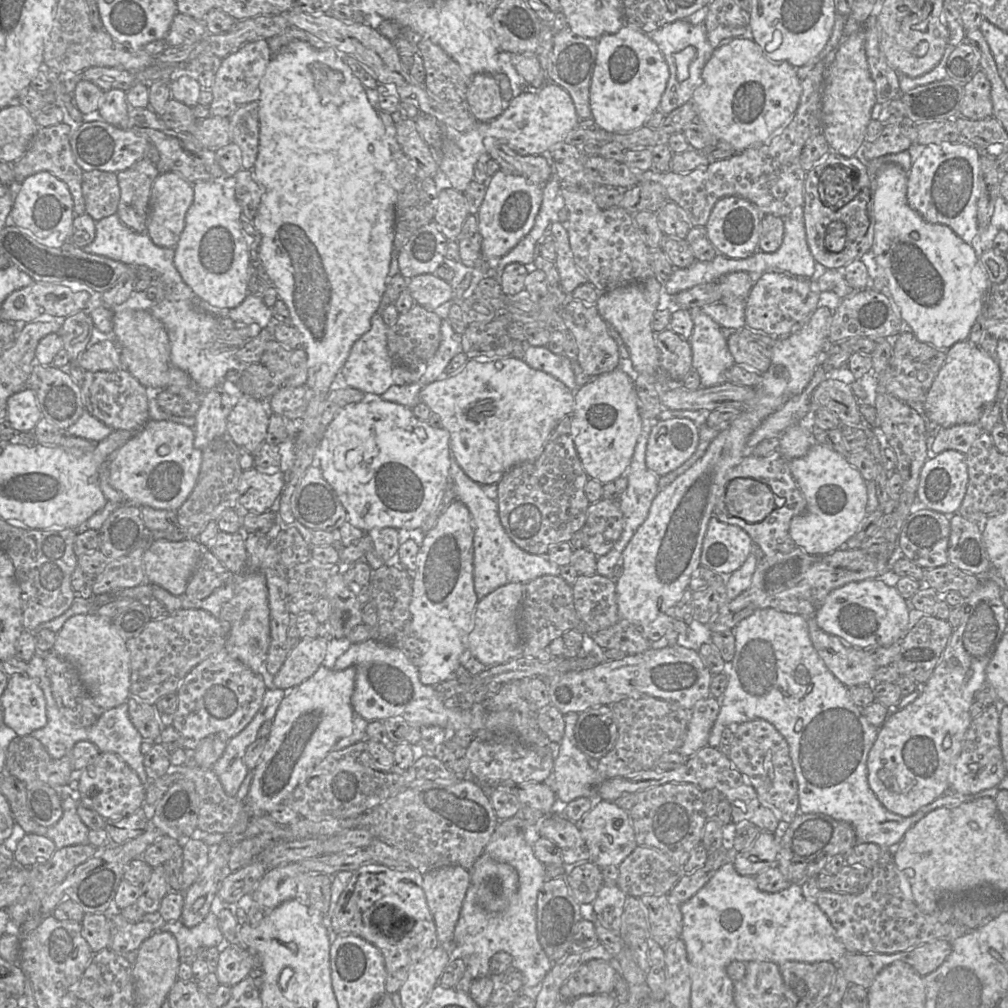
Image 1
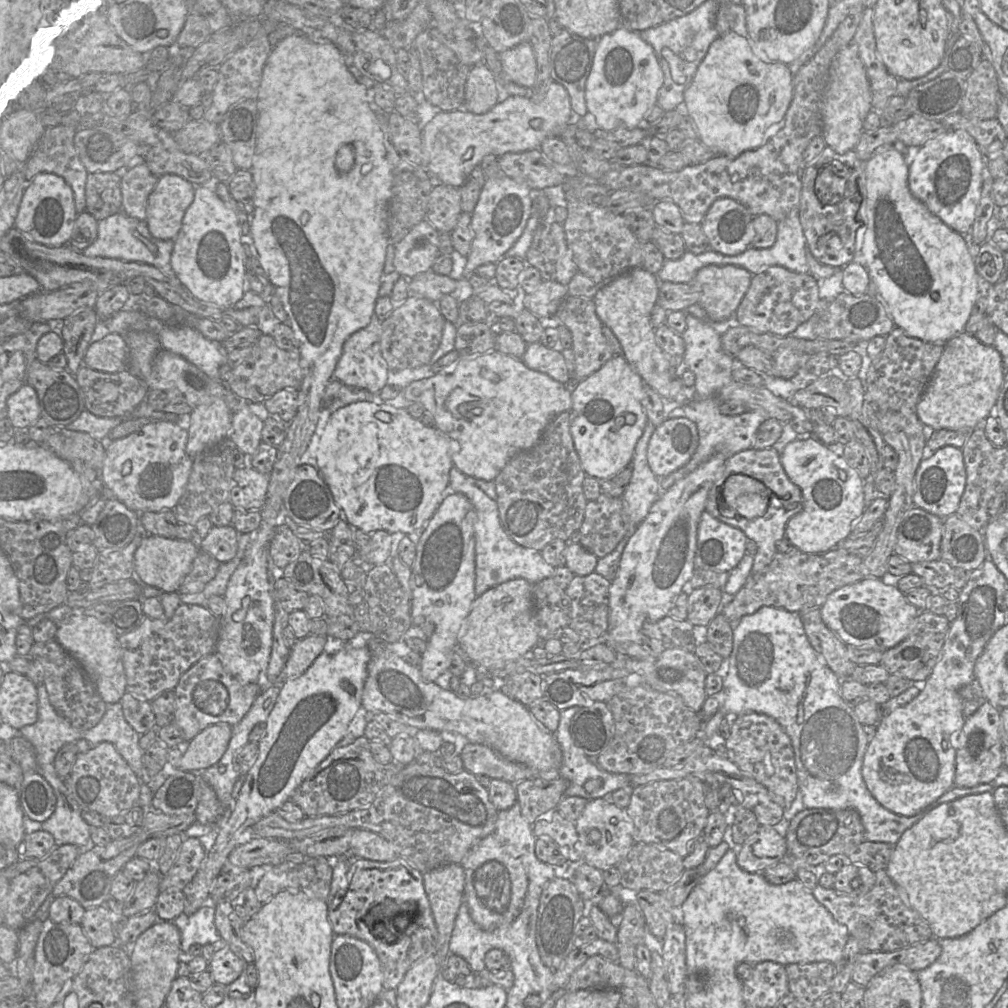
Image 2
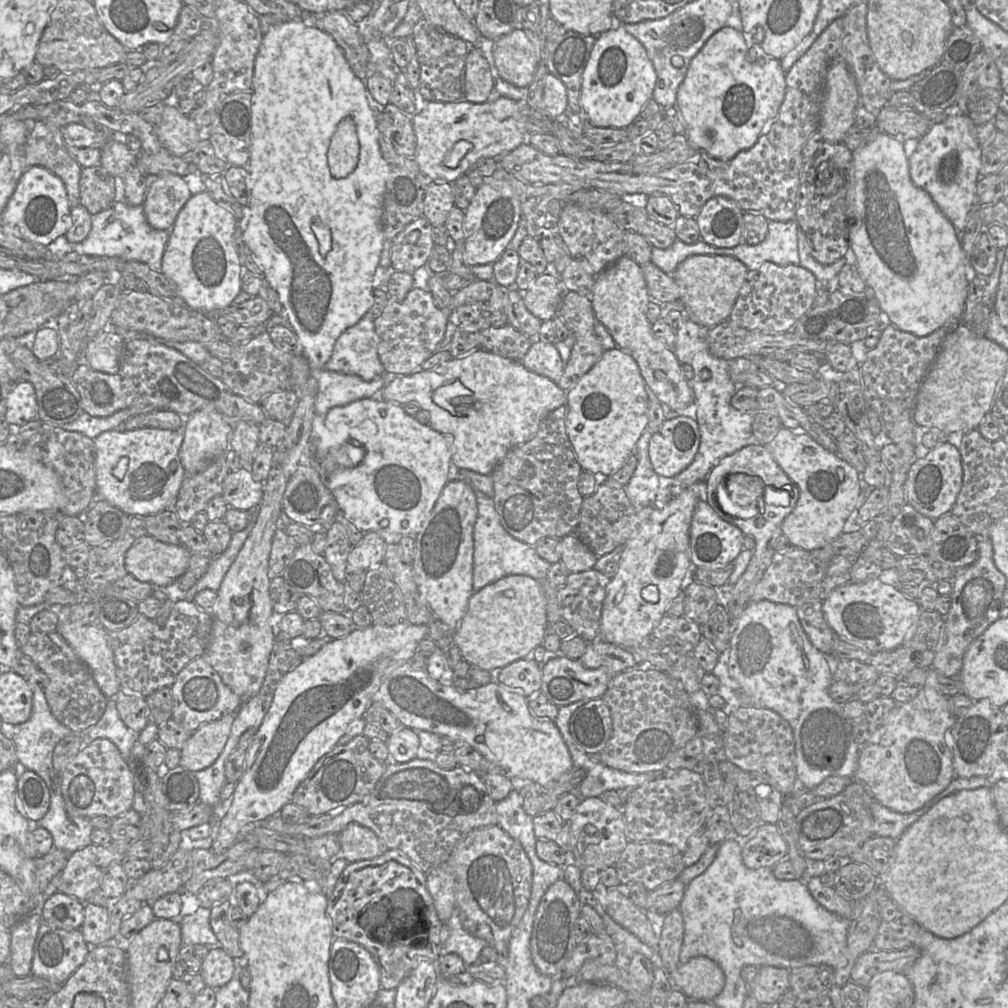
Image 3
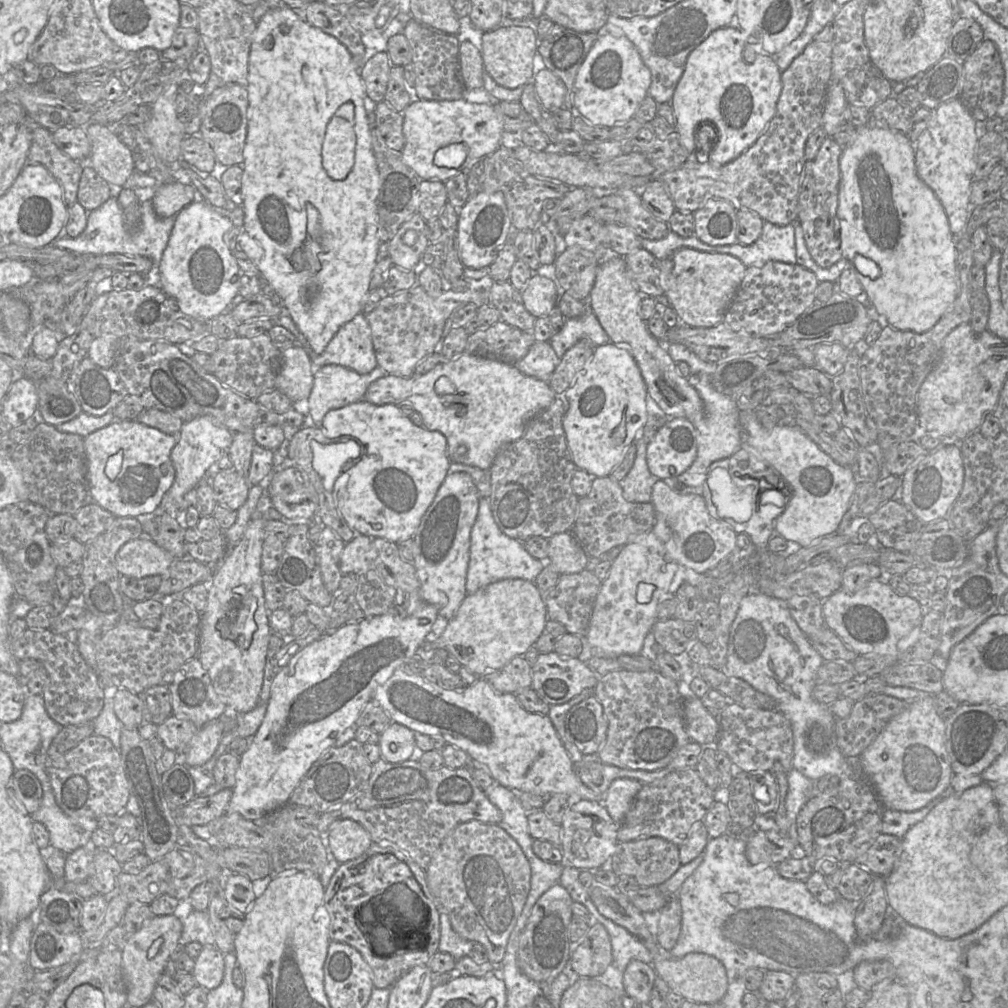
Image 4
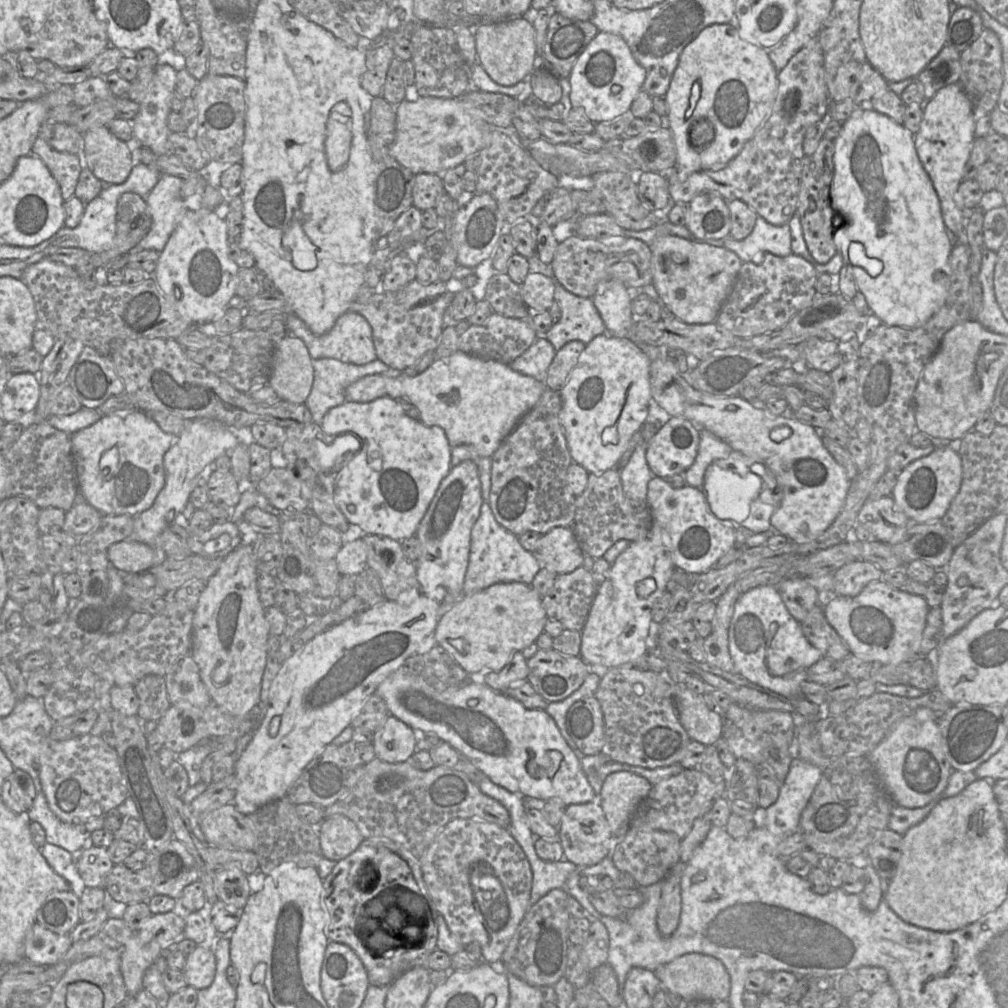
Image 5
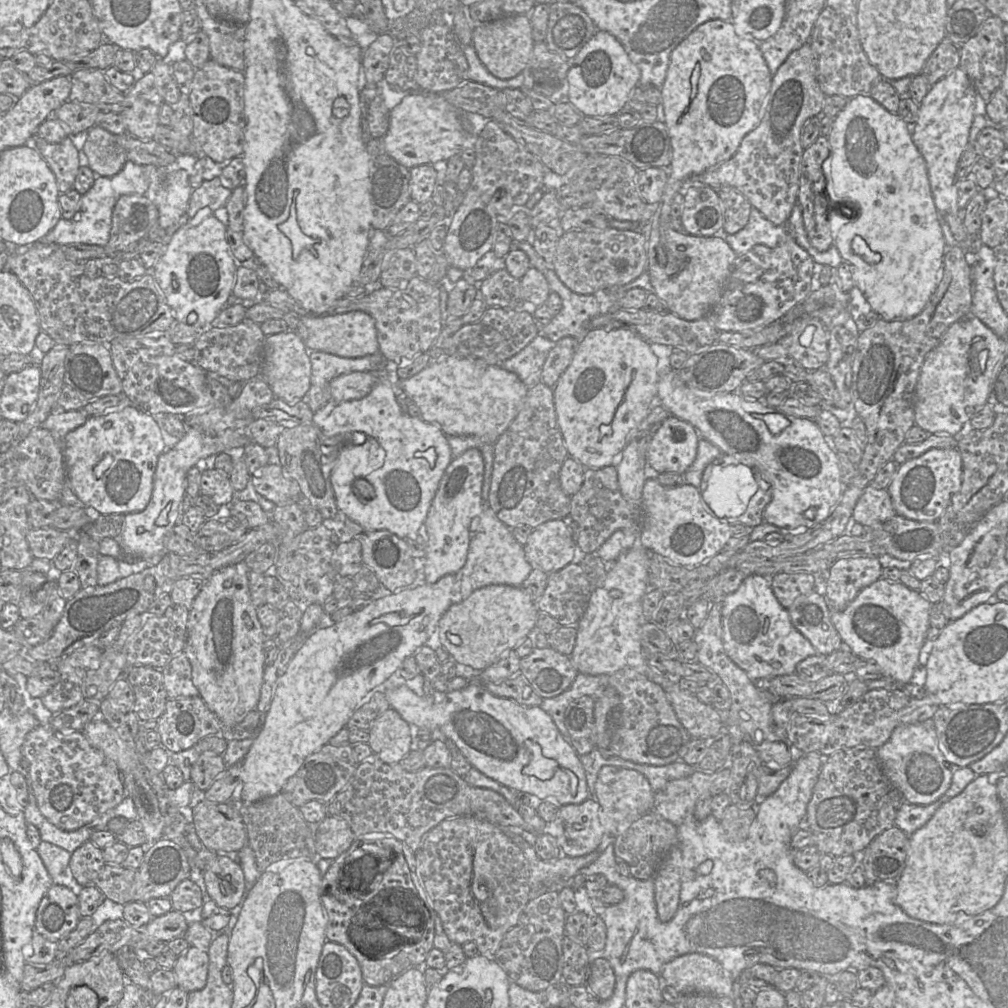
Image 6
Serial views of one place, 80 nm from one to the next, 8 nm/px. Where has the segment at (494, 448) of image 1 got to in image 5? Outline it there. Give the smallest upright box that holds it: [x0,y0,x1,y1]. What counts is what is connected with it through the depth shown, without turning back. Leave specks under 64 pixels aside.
[345,351,546,457]

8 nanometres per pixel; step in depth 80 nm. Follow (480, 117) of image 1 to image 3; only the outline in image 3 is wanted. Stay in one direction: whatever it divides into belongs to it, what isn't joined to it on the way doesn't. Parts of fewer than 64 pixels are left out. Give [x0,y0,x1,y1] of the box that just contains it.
[464,45,494,104]

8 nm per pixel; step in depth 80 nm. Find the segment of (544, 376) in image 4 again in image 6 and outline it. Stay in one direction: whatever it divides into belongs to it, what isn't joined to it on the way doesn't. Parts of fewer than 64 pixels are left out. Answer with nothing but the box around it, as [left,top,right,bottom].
[500,333,554,388]

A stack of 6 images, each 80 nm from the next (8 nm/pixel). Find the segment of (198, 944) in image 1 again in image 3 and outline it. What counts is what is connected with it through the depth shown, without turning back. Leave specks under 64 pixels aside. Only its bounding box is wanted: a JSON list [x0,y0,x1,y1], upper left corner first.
[180,907,220,948]

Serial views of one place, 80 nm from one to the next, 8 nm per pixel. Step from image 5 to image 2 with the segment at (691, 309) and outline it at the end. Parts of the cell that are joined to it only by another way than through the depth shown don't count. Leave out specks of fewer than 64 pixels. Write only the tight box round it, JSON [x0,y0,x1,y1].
[691,265,752,322]

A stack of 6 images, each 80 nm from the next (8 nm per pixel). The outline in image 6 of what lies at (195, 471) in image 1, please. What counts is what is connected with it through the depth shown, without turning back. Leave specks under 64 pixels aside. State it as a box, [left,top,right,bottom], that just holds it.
[63,405,166,514]

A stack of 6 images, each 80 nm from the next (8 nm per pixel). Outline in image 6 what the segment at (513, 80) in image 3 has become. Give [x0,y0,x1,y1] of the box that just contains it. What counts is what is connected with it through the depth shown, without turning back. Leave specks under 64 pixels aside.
[472,15,535,80]

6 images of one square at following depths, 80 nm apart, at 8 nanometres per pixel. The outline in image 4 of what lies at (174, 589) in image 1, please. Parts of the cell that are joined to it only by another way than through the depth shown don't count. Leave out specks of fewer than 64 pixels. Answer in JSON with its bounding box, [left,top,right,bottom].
[116,537,174,578]

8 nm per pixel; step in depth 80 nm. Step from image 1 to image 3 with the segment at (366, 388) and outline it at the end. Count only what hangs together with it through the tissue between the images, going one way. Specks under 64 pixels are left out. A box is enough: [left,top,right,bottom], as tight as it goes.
[325,312,385,381]

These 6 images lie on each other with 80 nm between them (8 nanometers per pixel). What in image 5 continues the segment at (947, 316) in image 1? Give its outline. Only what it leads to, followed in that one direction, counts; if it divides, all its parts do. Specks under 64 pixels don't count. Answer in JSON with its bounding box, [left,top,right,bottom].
[830,105,953,328]

